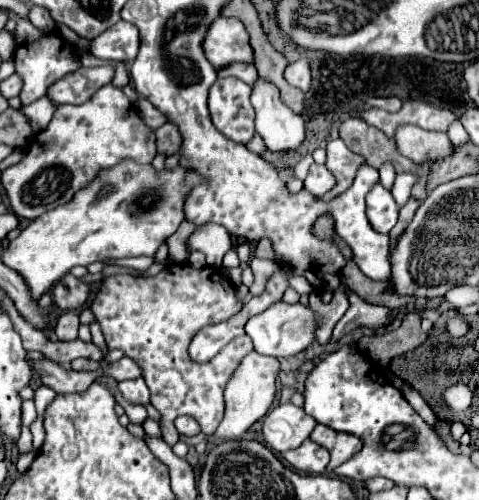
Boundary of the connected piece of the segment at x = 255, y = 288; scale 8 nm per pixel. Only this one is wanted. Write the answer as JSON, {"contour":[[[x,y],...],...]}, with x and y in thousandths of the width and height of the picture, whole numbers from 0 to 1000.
{"contour":[[[528,514],[520,526],[520,534],[530,542],[530,566],[518,582],[522,582],[526,594],[539,594],[551,582],[555,558],[580,538],[582,530],[568,520]]]}

